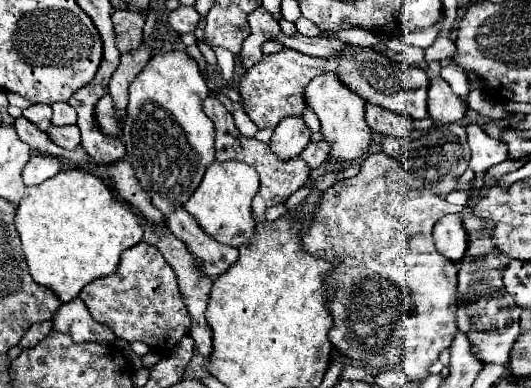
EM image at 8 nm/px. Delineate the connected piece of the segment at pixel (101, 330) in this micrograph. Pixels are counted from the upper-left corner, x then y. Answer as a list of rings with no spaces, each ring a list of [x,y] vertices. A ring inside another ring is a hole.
[[[78,297],[72,303],[60,305],[60,309],[52,317],[52,329],[70,335],[74,343],[94,341],[94,343],[110,345],[116,339],[108,325],[96,323],[90,317],[86,305]]]

